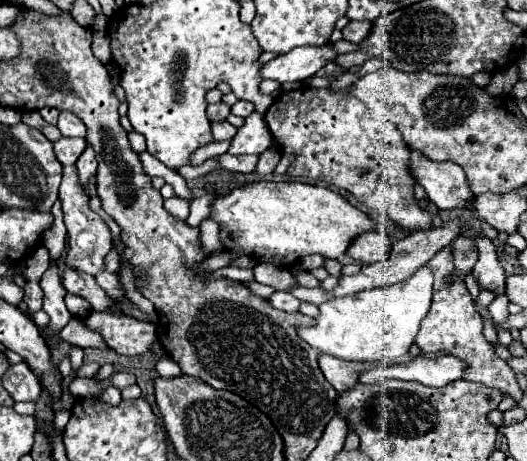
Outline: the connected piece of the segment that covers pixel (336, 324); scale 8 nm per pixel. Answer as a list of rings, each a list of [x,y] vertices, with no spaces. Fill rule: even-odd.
[[[428,266],[418,268],[414,276],[404,282],[362,290],[344,298],[330,298],[320,306],[320,316],[314,328],[298,328],[298,336],[310,346],[324,354],[356,360],[356,362],[378,362],[396,360],[410,350],[418,334],[420,322],[430,310],[432,302],[432,270]]]

